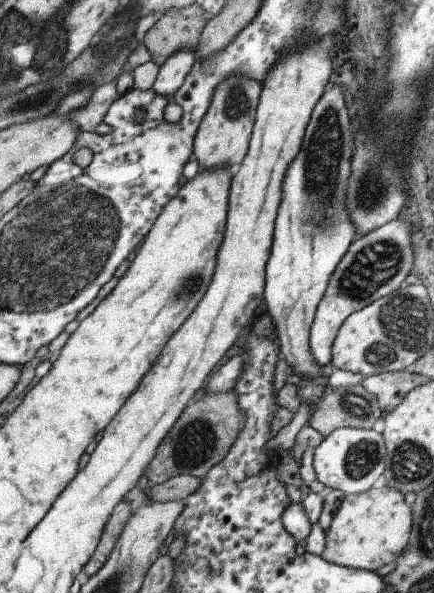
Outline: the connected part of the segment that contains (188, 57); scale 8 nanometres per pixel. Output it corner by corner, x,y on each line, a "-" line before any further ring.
181,48
175,50
161,66
151,86
151,90
155,94
159,94
161,98
171,99
179,90
179,86
183,84
185,76
190,72
191,66
194,64
194,50
191,48

